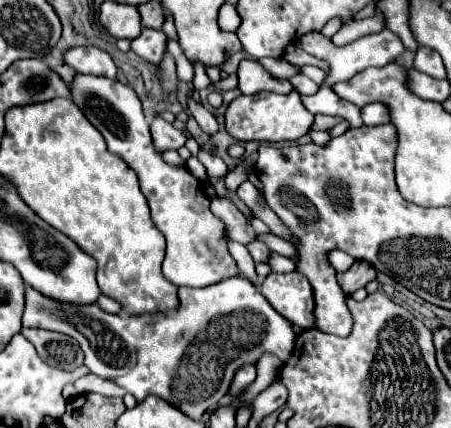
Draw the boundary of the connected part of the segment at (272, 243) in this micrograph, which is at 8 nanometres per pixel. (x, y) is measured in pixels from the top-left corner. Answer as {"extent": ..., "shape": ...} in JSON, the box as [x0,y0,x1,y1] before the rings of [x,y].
{"extent":[257,233,295,257],"shape":[[[267,233],[267,235],[257,235],[259,241],[263,241],[271,251],[279,253],[279,255],[285,255],[285,257],[295,257],[295,249],[293,245],[289,245],[285,239],[273,235],[273,233]]]}

